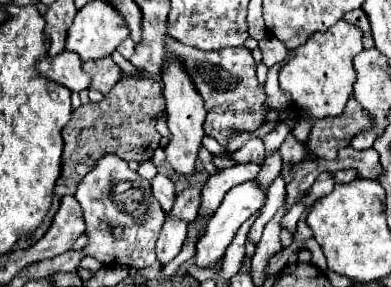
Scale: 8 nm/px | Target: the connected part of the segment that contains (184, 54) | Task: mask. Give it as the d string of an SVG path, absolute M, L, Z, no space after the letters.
M166 39L166 55L162 69L172 61L180 61L182 67L186 69L188 77L196 85L196 91L204 99L206 107L206 121L204 121L204 131L206 135L214 137L218 143L226 145L230 131L256 131L266 113L266 91L256 79L256 61L252 53L242 45L242 47L230 47L222 51L198 51L194 47L186 47L184 43L178 43L176 39Z

